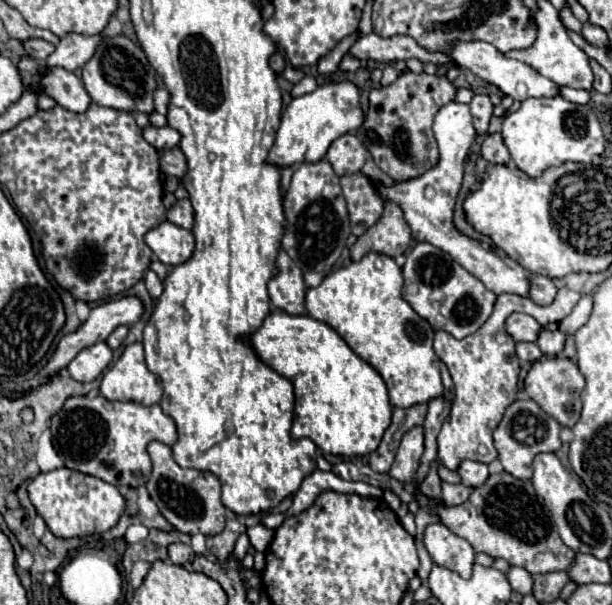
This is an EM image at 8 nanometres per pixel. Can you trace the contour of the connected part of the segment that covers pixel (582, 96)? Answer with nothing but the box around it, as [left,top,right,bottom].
[561,87,591,105]

